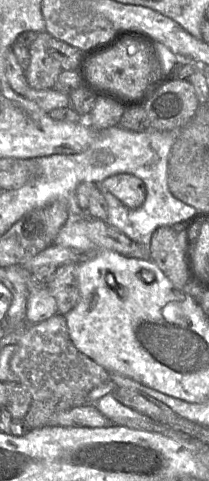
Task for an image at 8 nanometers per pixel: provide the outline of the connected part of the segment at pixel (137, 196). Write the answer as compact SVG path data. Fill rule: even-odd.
M119 173L96 184L100 190L107 190L118 198L126 207L137 209L146 199L146 186L143 180L133 174Z

